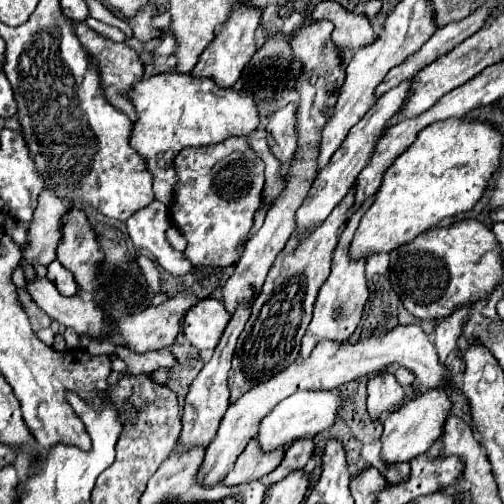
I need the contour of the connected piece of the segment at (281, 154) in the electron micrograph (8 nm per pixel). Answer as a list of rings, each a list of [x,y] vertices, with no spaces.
[[[296,102],[286,104],[280,108],[270,124],[268,124],[268,144],[276,158],[280,158],[284,164],[294,156],[294,150],[298,146],[298,132],[296,132]]]

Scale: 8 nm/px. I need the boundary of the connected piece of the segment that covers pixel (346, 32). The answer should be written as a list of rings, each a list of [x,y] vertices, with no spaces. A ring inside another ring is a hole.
[[[320,2],[310,14],[312,20],[330,20],[334,24],[332,42],[340,52],[360,50],[370,46],[378,34],[372,30],[372,24],[366,16],[348,12],[338,2]]]

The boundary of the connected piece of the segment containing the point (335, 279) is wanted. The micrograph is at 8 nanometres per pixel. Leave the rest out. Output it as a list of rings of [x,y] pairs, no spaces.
[[[368,198],[360,206],[360,210],[356,210],[350,216],[350,220],[348,220],[348,224],[346,224],[346,228],[344,228],[344,232],[342,232],[336,248],[334,248],[332,272],[330,272],[328,280],[322,284],[322,288],[318,292],[318,298],[316,298],[316,304],[314,304],[314,318],[310,322],[310,326],[308,326],[308,330],[306,330],[306,336],[302,338],[300,358],[310,356],[310,352],[314,350],[314,346],[318,342],[322,342],[322,340],[344,342],[346,338],[350,338],[350,334],[356,330],[356,326],[358,326],[358,322],[362,318],[362,308],[364,308],[364,304],[368,300],[368,286],[366,286],[366,278],[364,278],[364,262],[366,260],[358,260],[358,262],[350,260],[348,246],[350,246],[350,240],[352,240],[358,224],[360,224],[360,218],[370,208],[370,204],[372,204],[372,198]]]

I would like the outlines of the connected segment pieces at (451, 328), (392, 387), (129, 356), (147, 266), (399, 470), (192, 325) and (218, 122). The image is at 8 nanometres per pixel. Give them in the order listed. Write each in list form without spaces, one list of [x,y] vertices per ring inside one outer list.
[[[458,308],[448,318],[436,322],[436,338],[434,338],[434,344],[436,344],[436,350],[438,350],[440,362],[446,360],[448,352],[456,350],[456,342],[458,342],[460,334],[462,334],[460,324],[462,324],[462,318],[466,316],[466,312],[468,312],[468,308]]]
[[[378,374],[368,382],[368,414],[378,420],[384,412],[396,412],[402,406],[404,388],[392,374]]]
[[[100,342],[100,352],[102,354],[116,352],[126,362],[126,374],[150,374],[158,368],[168,368],[168,370],[178,368],[178,360],[170,352],[170,348],[148,350],[144,354],[138,354],[138,352],[132,352],[128,348],[118,348],[110,342]]]
[[[139,254],[137,262],[142,270],[148,286],[155,294],[162,292],[159,271],[154,263],[146,256]]]
[[[408,462],[392,464],[390,468],[386,468],[384,476],[390,484],[402,484],[402,480],[406,480],[406,476],[410,476],[410,464]]]
[[[204,298],[188,310],[184,318],[184,336],[198,350],[214,350],[230,314],[216,298]]]
[[[156,74],[142,78],[126,98],[132,100],[138,120],[132,124],[130,146],[144,156],[154,180],[154,194],[160,202],[172,200],[172,186],[176,174],[172,170],[174,156],[186,146],[204,146],[222,142],[228,136],[248,136],[258,126],[258,112],[252,96],[236,92],[234,88],[222,90],[210,78],[194,78],[190,74]]]

